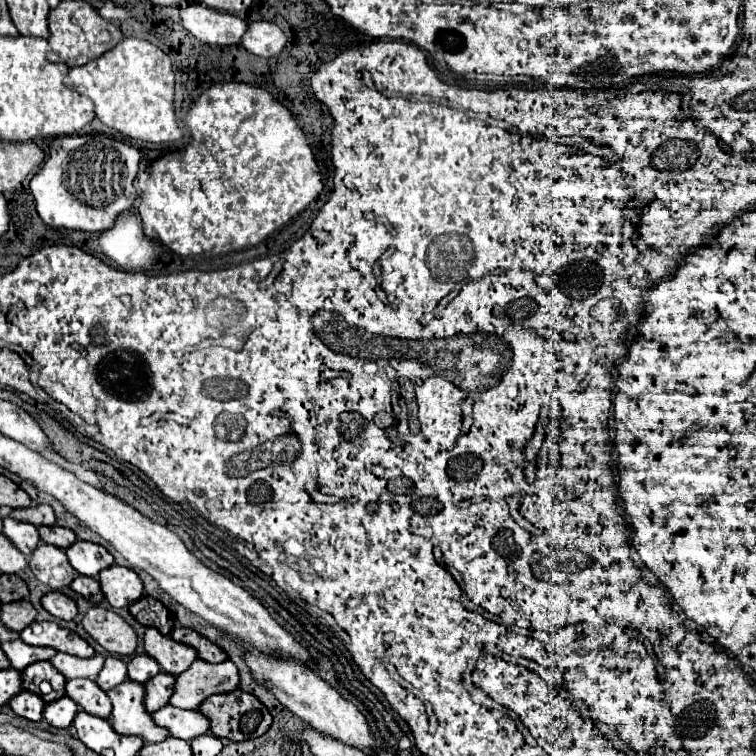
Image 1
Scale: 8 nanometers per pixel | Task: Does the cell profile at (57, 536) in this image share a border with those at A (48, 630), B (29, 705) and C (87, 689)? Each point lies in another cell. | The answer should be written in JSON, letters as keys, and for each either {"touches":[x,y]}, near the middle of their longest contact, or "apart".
{"A":"apart","B":"apart","C":"apart"}

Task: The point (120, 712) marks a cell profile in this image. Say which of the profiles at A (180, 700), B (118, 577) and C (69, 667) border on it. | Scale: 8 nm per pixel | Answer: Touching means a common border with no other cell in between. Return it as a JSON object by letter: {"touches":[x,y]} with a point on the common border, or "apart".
{"A":"apart","B":"apart","C":"apart"}

